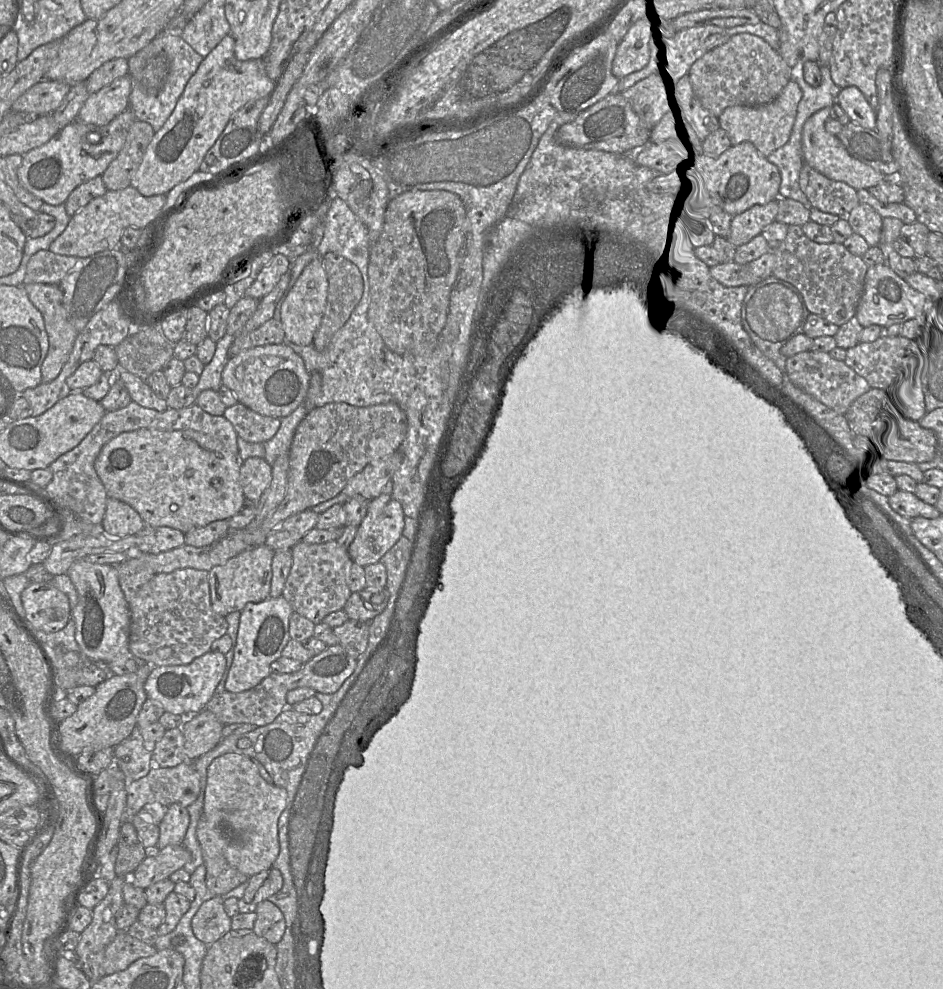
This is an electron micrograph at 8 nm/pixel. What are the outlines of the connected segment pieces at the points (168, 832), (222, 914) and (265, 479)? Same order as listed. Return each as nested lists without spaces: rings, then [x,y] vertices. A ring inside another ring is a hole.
[[[179,803],[169,805],[164,819],[159,826],[159,838],[157,848],[168,845],[183,845],[183,841],[190,823],[190,815],[187,806]]]
[[[214,896],[202,903],[192,919],[194,935],[206,945],[210,945],[231,930],[232,918],[224,909],[221,896]]]
[[[251,457],[241,464],[240,483],[247,504],[257,504],[272,481],[272,466],[264,459]]]

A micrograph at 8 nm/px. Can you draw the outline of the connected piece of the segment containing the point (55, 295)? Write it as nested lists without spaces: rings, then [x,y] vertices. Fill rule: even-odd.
[[[43,283],[24,284],[31,302],[42,313],[49,337],[49,351],[41,367],[42,382],[51,382],[68,361],[77,329],[68,320],[63,305],[63,291],[57,285]]]

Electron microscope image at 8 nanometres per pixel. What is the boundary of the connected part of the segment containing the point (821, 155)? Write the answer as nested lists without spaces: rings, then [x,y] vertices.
[[[827,106],[818,110],[803,125],[802,155],[804,162],[828,178],[844,182],[856,190],[867,189],[879,184],[885,179],[885,176],[852,157],[838,137],[826,131],[825,122],[831,115],[831,107]]]

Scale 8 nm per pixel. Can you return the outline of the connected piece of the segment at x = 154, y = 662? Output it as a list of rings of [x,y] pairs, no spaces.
[[[184,568],[171,573],[156,574],[139,589],[129,607],[129,651],[138,661],[149,663],[152,667],[189,664],[209,652],[212,643],[228,630],[226,618],[212,609],[209,572],[204,570]]]

